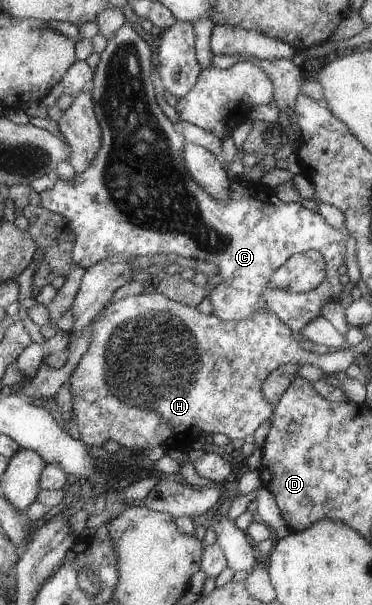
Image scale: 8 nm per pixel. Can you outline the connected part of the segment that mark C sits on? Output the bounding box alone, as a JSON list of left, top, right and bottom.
[40,22,347,333]

